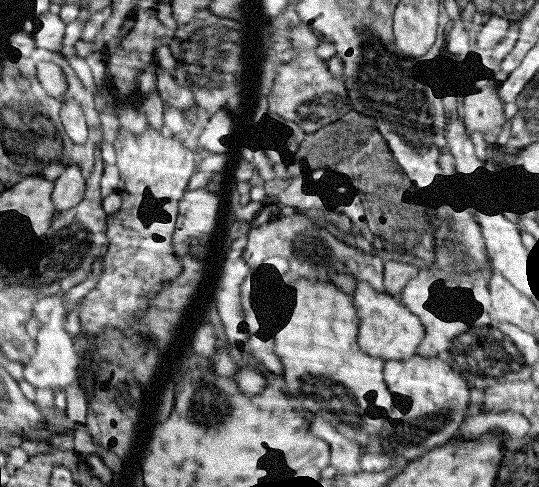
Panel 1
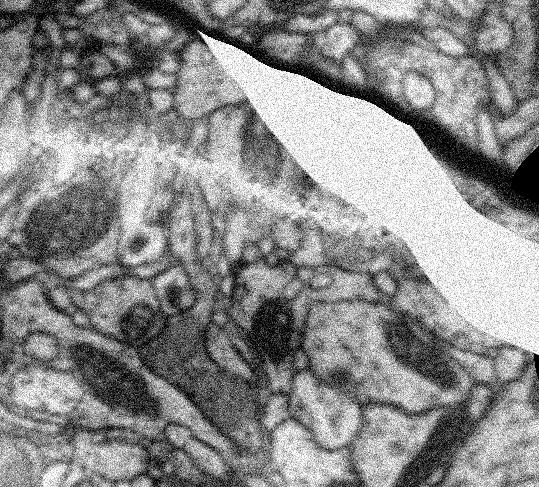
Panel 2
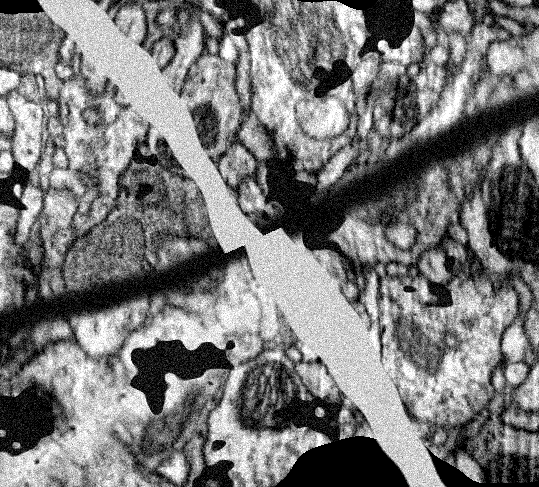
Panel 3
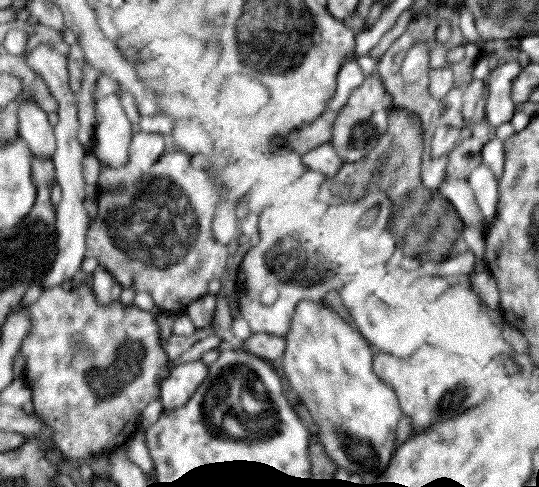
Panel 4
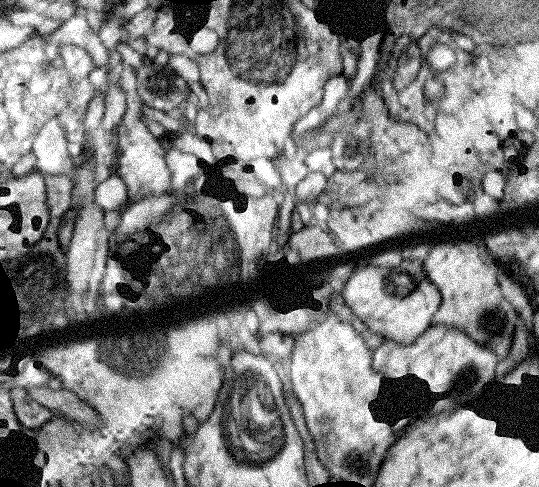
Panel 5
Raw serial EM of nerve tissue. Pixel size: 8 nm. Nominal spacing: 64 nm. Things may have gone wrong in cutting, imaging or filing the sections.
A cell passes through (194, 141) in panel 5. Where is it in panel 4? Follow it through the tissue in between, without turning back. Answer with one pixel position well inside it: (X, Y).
(159, 124)

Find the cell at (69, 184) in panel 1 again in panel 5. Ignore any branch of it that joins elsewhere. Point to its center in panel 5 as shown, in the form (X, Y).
(49, 148)

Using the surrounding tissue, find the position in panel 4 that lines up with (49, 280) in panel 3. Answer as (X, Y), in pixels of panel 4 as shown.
(477, 248)

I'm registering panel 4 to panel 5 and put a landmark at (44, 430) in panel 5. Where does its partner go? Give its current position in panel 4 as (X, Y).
(11, 458)

